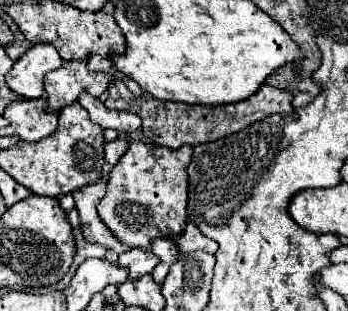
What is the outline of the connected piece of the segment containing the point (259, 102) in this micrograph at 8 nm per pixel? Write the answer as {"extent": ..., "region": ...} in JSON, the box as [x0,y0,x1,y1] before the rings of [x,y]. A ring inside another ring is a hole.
{"extent":[105,80,295,150],"region":[[[115,80],[111,84],[111,88],[107,90],[105,104],[115,110],[127,110],[127,112],[135,112],[135,114],[143,116],[145,136],[153,144],[177,150],[183,144],[197,146],[197,144],[207,144],[207,142],[219,140],[223,136],[231,136],[231,134],[247,128],[249,124],[263,120],[265,116],[271,116],[271,114],[291,116],[295,110],[291,106],[291,100],[293,100],[291,92],[263,84],[259,88],[259,92],[255,92],[251,98],[247,98],[243,102],[235,102],[235,104],[227,104],[227,106],[189,106],[189,104],[181,104],[181,102],[161,102],[149,94],[143,94],[137,98],[125,88],[123,82]]]}

